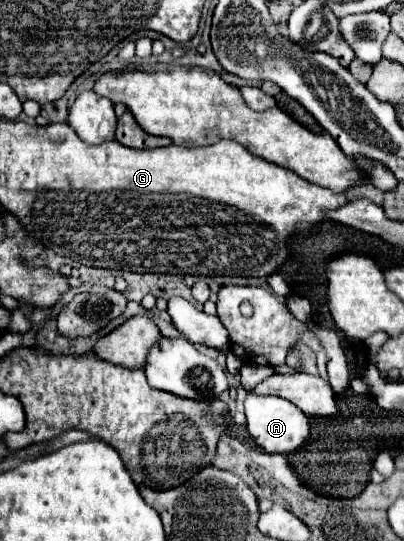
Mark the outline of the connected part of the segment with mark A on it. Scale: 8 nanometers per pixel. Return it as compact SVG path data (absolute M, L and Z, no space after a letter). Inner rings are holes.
M248 393L246 401L246 427L248 433L252 435L252 439L266 451L266 453L288 453L298 449L308 433L310 433L310 421L308 417L290 401L280 399L280 397L272 397L272 395L254 395Z

